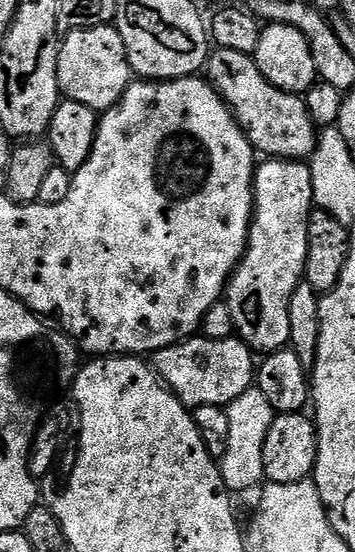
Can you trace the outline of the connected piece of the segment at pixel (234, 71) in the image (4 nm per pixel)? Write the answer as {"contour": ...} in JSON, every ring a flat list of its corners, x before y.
{"contour":[[215,48,206,59,204,77,222,96,259,154,280,161,306,161,313,155,320,129,308,115,305,100,299,94,272,87,251,54]]}

